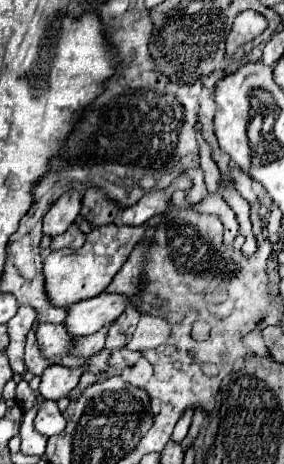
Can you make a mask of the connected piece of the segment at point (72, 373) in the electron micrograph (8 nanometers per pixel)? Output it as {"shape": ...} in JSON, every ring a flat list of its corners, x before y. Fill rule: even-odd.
{"shape":[[62,364,48,366,40,376,38,392,48,400,60,400,62,396,68,396,72,388,76,388,82,372,86,370,88,370,88,364,82,364,80,368,66,368]]}

